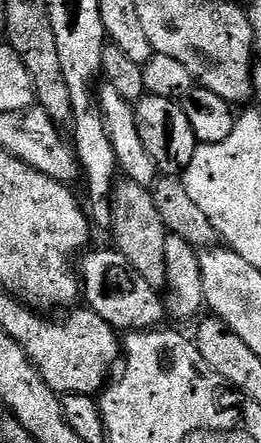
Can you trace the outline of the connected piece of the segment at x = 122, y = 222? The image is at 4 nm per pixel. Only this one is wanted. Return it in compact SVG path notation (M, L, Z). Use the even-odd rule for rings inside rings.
M122 179L113 190L111 214L113 215L111 237L113 236L112 243L116 251L123 253L130 266L139 274L143 274L143 278L147 278L147 282L151 282L153 288L164 289L167 233L163 226L163 218L159 218L159 210L155 210L152 191L146 185L137 184L134 180Z

